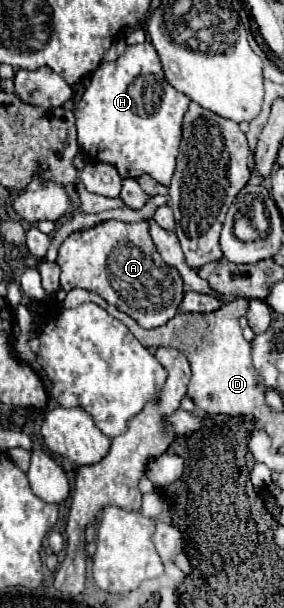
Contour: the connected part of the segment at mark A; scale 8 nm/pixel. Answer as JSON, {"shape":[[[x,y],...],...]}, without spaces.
{"shape":[[[107,220],[89,230],[75,232],[61,244],[57,264],[65,292],[85,288],[101,298],[103,294],[111,294],[113,300],[109,298],[109,302],[135,318],[143,328],[167,324],[177,314],[177,306],[183,298],[183,278],[157,252],[147,220],[137,224]]]}

